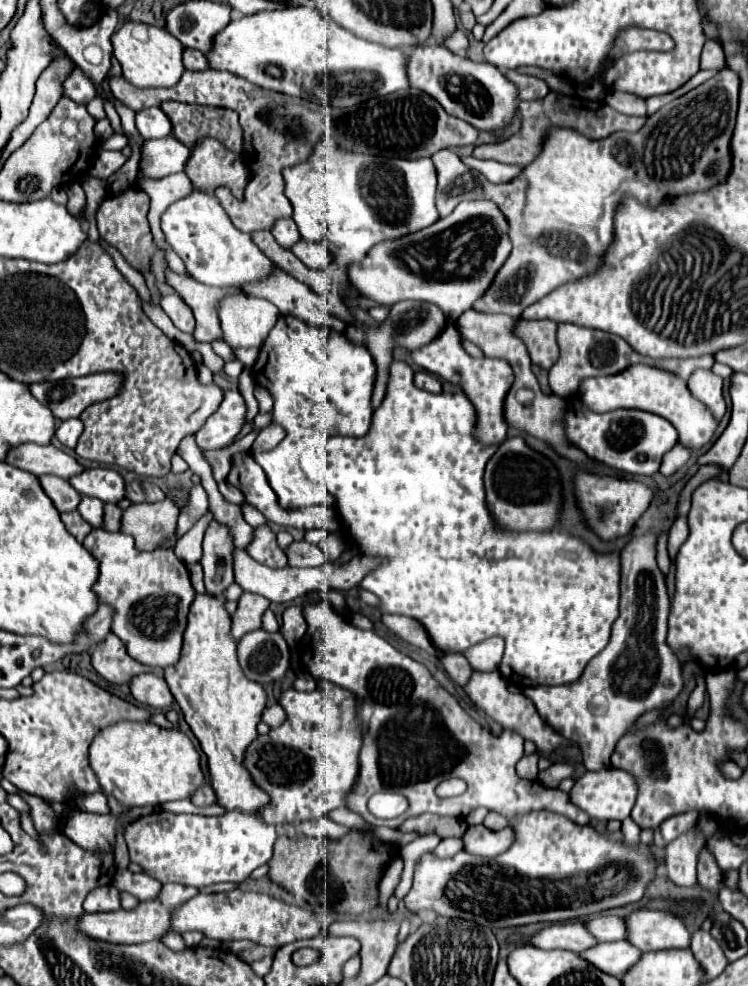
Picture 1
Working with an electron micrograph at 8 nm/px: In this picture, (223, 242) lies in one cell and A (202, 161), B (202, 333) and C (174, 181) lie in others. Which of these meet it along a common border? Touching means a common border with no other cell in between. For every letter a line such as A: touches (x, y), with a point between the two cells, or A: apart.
A: touches (203, 191)
B: touches (212, 285)
C: touches (162, 214)

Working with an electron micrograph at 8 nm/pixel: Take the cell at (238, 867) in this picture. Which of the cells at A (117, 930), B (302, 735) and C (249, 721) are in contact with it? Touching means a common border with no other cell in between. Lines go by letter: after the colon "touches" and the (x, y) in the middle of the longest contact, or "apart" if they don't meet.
A: touches (181, 883)
B: touches (264, 821)
C: touches (242, 811)

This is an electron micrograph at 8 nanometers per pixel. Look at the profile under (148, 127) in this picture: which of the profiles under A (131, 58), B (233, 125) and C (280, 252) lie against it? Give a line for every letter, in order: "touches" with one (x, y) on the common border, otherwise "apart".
A: apart
B: touches (168, 118)
C: touches (147, 108)

